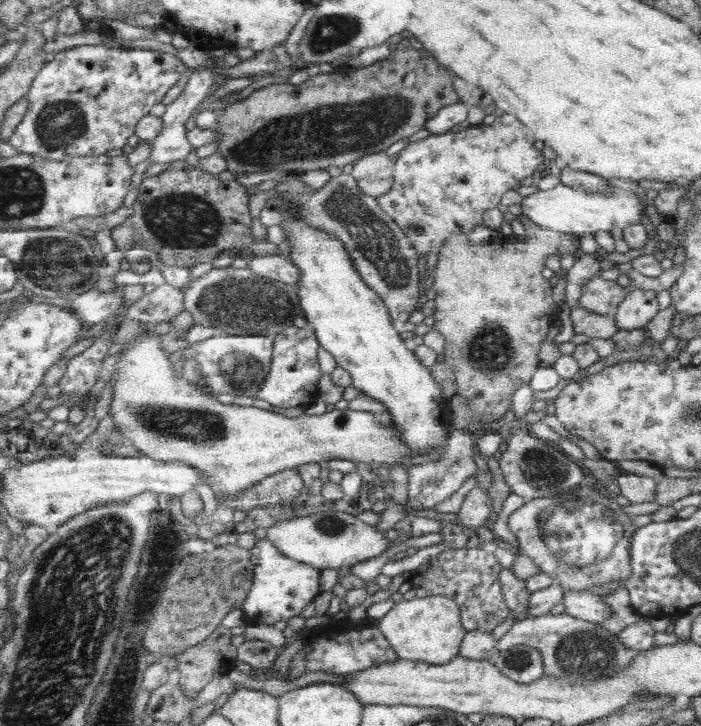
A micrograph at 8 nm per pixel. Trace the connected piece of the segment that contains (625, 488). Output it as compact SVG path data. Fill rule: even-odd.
M620 471L615 476L618 494L621 494L630 504L653 502L655 500L656 478L637 476L633 473Z

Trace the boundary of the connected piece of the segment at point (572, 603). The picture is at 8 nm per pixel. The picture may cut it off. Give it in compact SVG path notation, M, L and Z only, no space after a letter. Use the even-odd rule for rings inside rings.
M589 590L565 591L560 604L565 607L564 614L578 620L600 625L603 620L608 619L608 606Z

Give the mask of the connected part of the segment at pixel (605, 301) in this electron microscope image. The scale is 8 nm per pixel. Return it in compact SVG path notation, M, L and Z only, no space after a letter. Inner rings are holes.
M595 275L585 281L580 292L578 306L595 312L599 316L613 316L623 296L627 296L630 286L624 287L617 281L604 280Z

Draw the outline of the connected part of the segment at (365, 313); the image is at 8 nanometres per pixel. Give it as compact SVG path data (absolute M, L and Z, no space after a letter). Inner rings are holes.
M288 194L275 195L272 199L272 207L281 209L286 203L287 211L285 221L280 224L285 230L287 240L291 245L289 259L299 268L299 296L300 303L305 311L305 318L311 328L317 333L317 339L320 340L320 346L328 350L337 361L337 364L351 373L352 384L360 392L363 392L387 407L387 412L393 417L392 424L399 427L401 439L409 443L413 453L423 453L429 455L430 452L441 452L445 450L442 440L451 435L451 425L448 416L448 401L443 395L443 390L435 382L429 372L429 368L421 364L417 358L413 347L406 340L399 336L400 331L395 327L388 305L385 301L369 287L369 283L359 273L352 255L347 251L345 243L339 240L335 233L317 229L305 221L305 215L301 213L303 204L296 202L294 206L290 205L294 200Z

